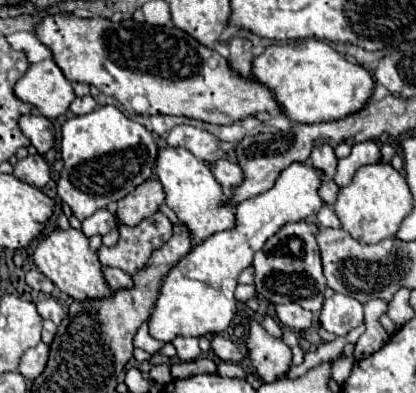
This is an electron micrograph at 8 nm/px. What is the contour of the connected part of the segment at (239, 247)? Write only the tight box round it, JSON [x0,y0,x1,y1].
[149,164,323,342]

